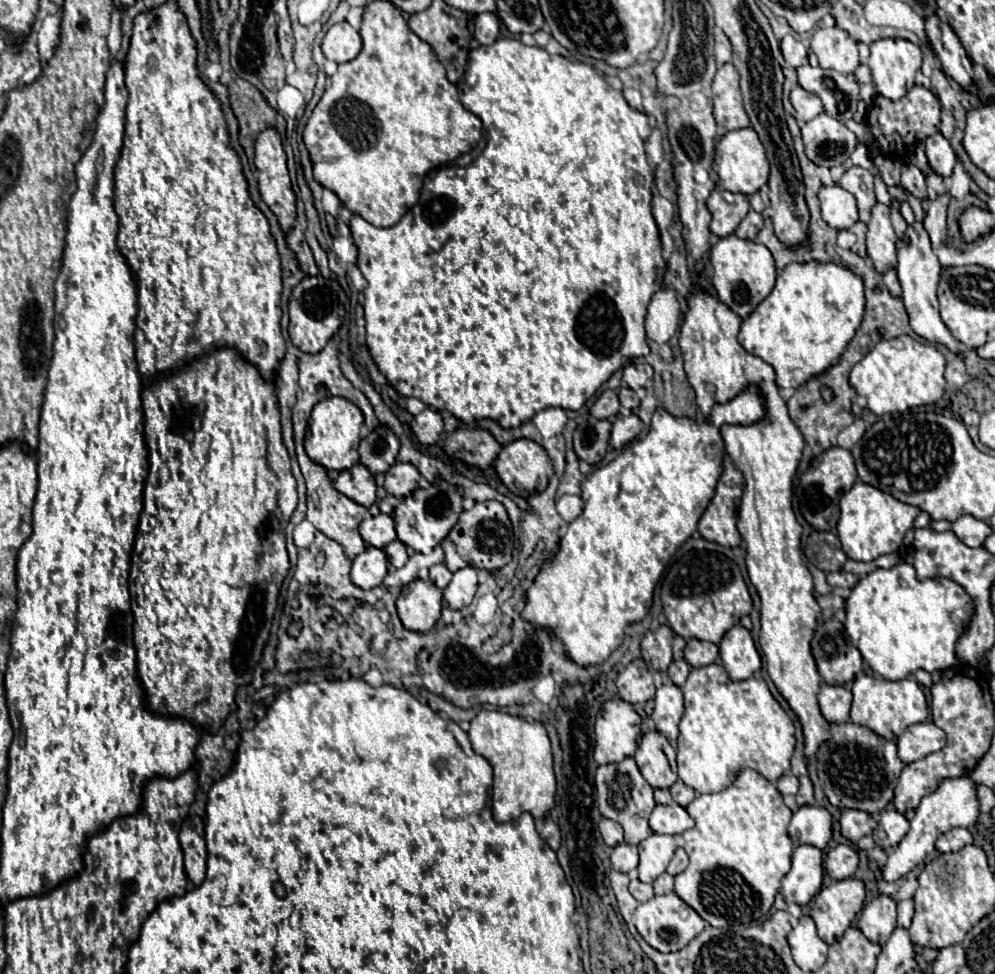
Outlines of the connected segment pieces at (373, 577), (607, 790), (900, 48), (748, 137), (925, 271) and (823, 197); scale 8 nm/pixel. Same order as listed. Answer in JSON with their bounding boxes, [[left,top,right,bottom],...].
[[353,546,387,590],[595,758,655,844],[867,38,921,100],[713,128,769,194],[897,222,969,358],[819,184,859,230]]

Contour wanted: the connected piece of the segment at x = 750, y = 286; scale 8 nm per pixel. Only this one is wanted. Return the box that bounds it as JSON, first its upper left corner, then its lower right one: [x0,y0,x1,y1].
[709,234,775,318]

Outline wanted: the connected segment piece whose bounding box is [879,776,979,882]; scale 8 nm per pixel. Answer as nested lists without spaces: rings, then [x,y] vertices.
[[[961,776],[955,780],[943,780],[943,784],[931,796],[925,796],[915,810],[915,818],[911,820],[909,832],[899,842],[899,846],[889,854],[887,862],[879,868],[881,878],[885,882],[899,880],[907,872],[911,872],[919,862],[923,862],[927,858],[927,854],[933,852],[933,844],[941,834],[945,834],[947,830],[951,830],[955,826],[967,828],[967,826],[975,824],[977,816],[979,816],[979,802],[977,802],[975,788],[977,786],[973,780],[969,780],[969,776]]]

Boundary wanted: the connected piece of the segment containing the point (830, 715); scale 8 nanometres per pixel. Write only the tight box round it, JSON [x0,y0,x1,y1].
[819,682,851,724]

